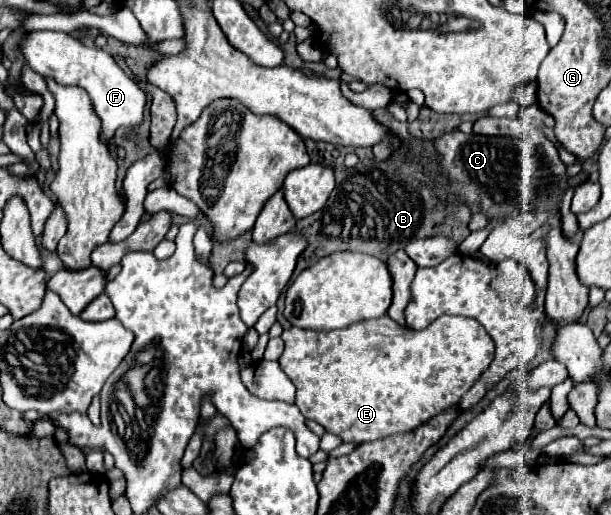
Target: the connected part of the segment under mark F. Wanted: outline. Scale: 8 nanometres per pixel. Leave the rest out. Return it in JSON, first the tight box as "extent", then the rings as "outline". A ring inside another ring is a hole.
{"extent":[19,31,147,139],"outline":[[[27,31],[19,47],[29,67],[39,75],[55,77],[63,85],[83,87],[89,93],[95,111],[99,111],[97,115],[105,125],[103,131],[107,139],[115,133],[117,127],[137,129],[143,123],[143,111],[147,105],[145,93],[123,73],[123,69],[119,69],[115,59],[103,49],[95,45],[87,47],[61,31]]]}

